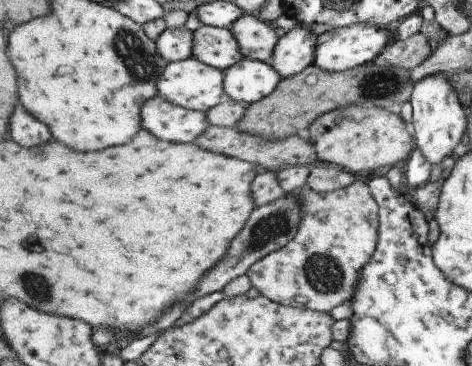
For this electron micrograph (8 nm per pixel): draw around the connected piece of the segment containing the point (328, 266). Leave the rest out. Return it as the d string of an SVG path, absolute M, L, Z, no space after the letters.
M360 177L345 188L317 192L305 186L296 194L303 207L297 235L283 249L254 263L247 274L254 287L275 303L329 313L351 302L363 269L374 258L379 243L378 200Z

